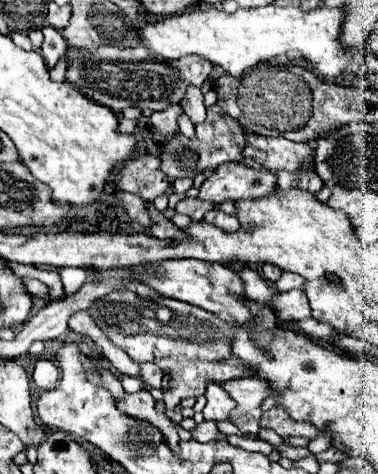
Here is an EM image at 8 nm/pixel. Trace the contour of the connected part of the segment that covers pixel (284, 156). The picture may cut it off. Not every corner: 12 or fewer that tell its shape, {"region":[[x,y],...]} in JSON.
{"region":[[246,134],[244,158],[268,170],[312,160],[312,148],[284,136]]}

